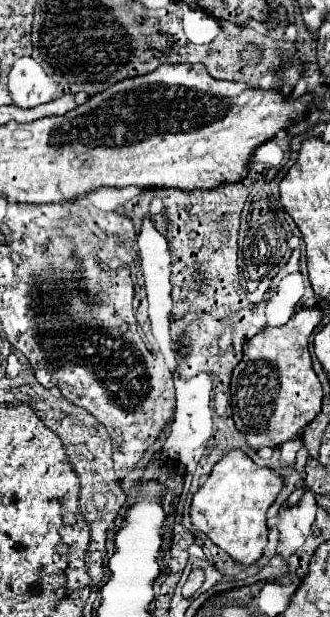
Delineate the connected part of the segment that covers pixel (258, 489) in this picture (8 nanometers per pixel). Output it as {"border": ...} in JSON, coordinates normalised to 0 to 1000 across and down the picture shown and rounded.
{"border":[[[697,729],[648,752],[630,778],[588,801],[576,817],[582,853],[691,895],[709,911],[770,914],[812,878],[806,830],[848,794],[855,775],[830,762],[776,755],[733,729]]]}

